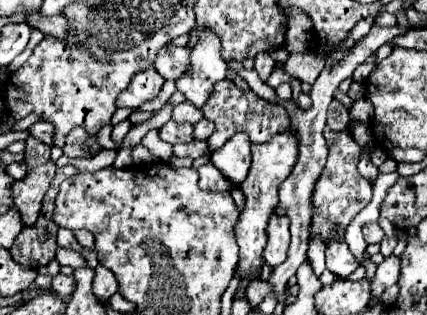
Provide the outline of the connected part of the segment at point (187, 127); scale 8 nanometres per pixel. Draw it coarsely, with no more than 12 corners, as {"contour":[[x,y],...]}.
{"contour":[[168,120],[158,128],[170,144],[192,142],[192,124]]}

